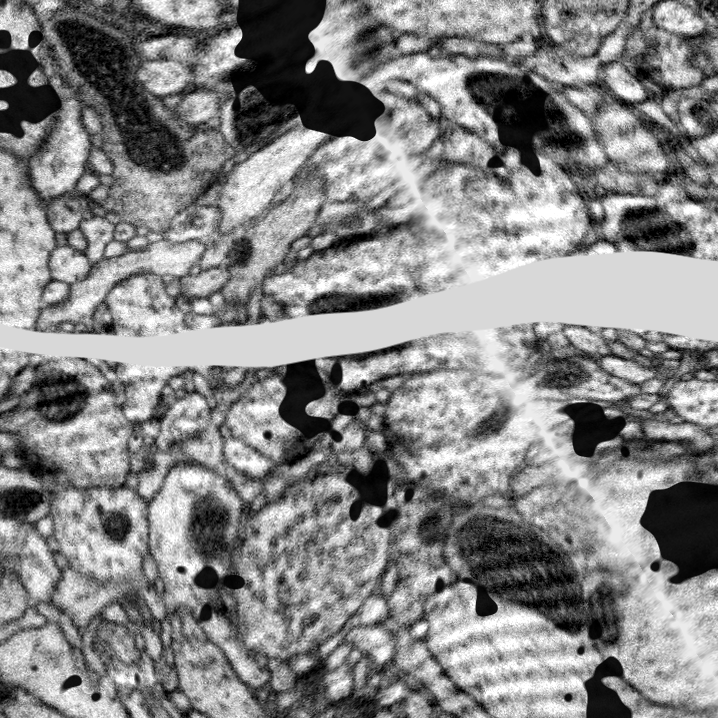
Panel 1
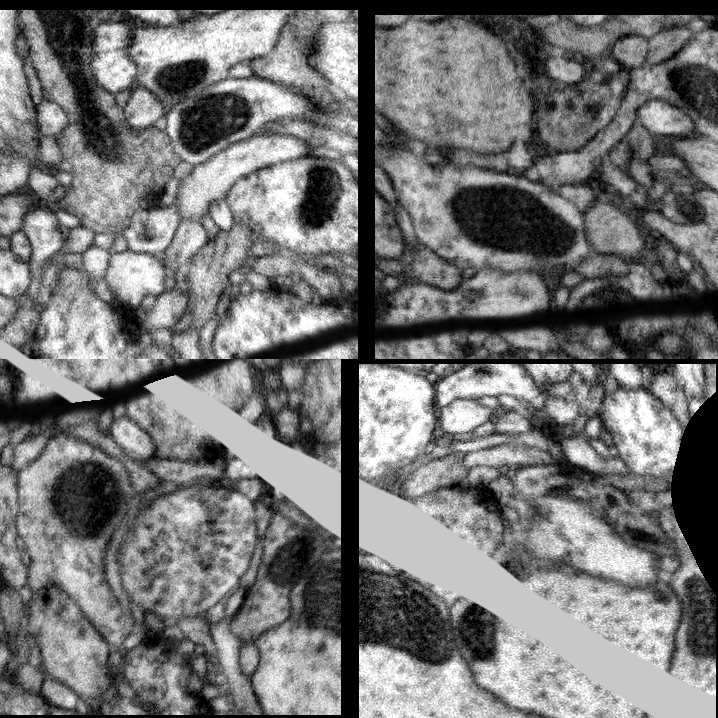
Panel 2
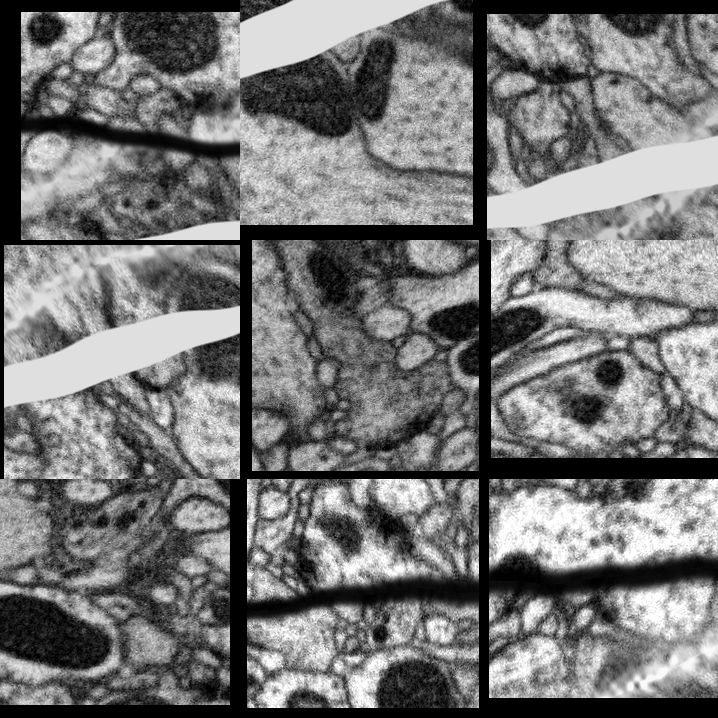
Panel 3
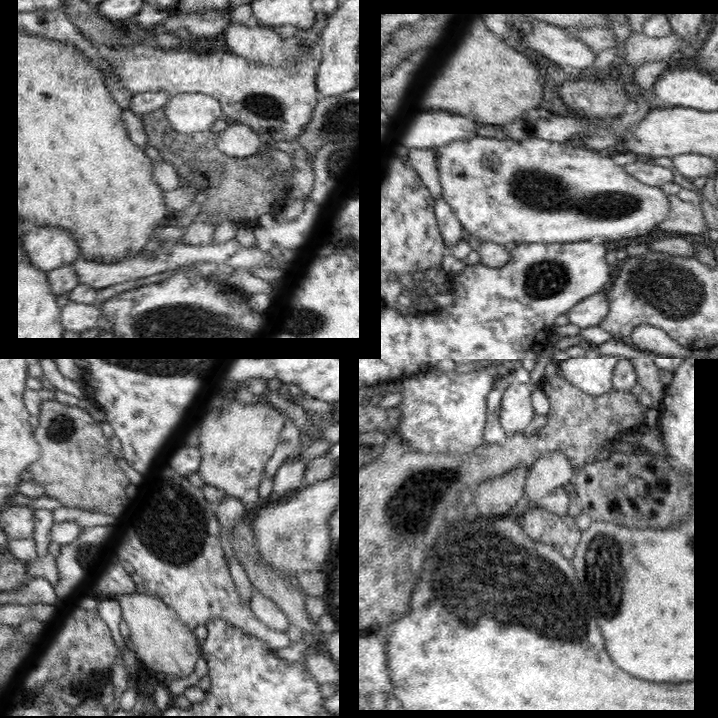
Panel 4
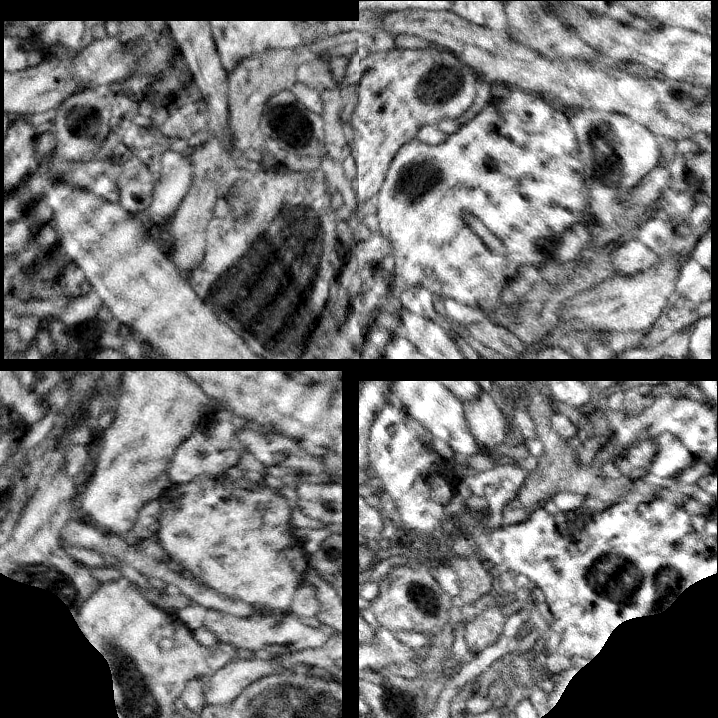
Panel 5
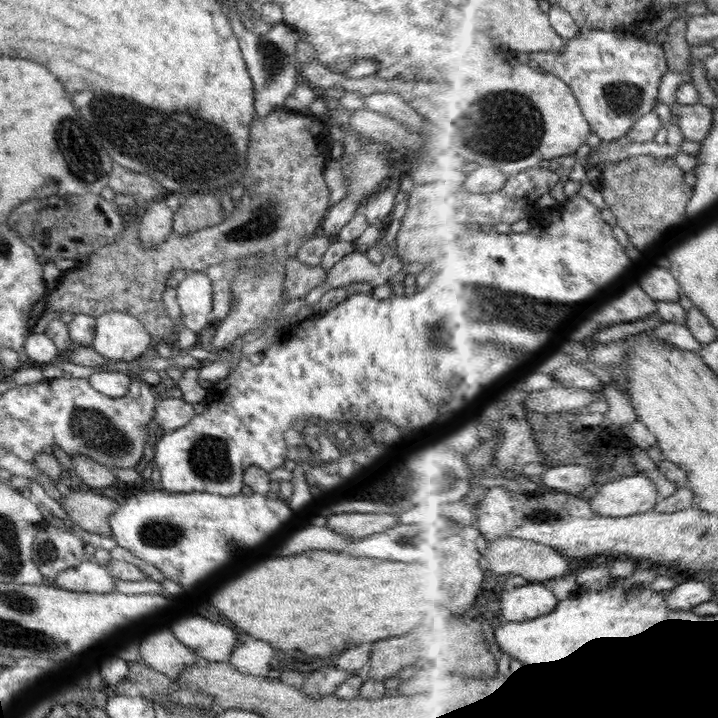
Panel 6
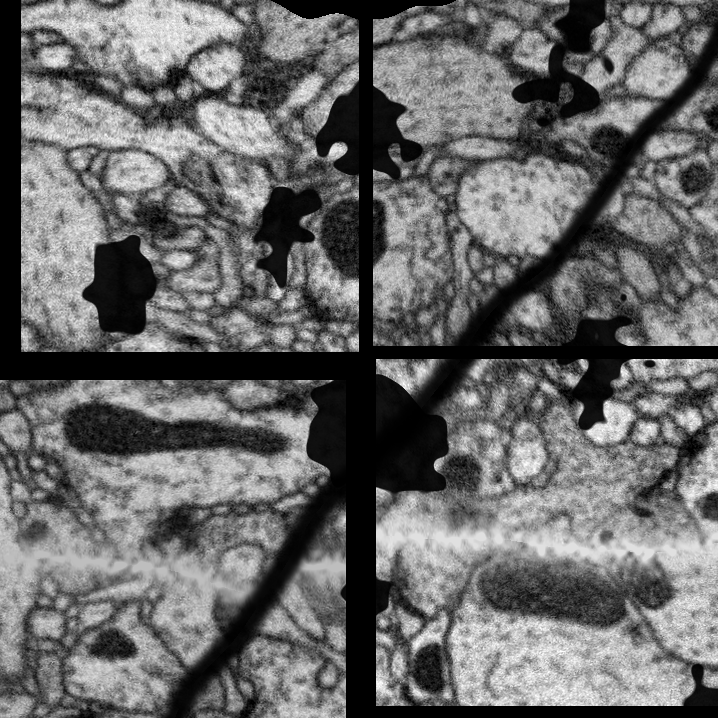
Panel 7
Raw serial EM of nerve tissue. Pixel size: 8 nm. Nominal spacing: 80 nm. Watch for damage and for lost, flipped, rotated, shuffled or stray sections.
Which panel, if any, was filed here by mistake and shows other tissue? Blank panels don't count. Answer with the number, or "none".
5

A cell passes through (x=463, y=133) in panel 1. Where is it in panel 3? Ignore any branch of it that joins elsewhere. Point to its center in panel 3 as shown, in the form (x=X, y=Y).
(x=702, y=432)

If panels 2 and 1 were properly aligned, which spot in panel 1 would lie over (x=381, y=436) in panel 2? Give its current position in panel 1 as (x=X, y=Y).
(x=471, y=438)

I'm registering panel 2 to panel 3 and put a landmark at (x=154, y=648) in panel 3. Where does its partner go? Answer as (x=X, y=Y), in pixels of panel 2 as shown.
(x=626, y=242)

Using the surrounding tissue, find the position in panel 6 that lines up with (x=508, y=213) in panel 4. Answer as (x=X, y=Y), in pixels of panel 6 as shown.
(x=255, y=527)

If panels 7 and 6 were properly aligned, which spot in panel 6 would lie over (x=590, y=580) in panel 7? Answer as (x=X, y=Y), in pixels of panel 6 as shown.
(x=131, y=151)

